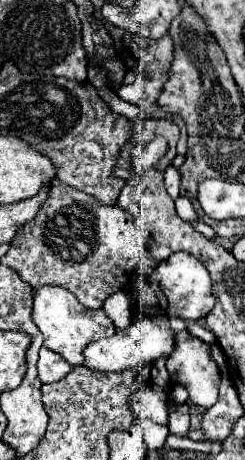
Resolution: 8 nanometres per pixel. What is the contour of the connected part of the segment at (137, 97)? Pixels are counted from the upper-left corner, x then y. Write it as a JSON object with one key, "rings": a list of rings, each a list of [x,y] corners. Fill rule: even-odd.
{"rings":[[[137,83],[122,85],[117,89],[116,94],[124,101],[137,104],[143,98],[144,88],[142,85]]]}

